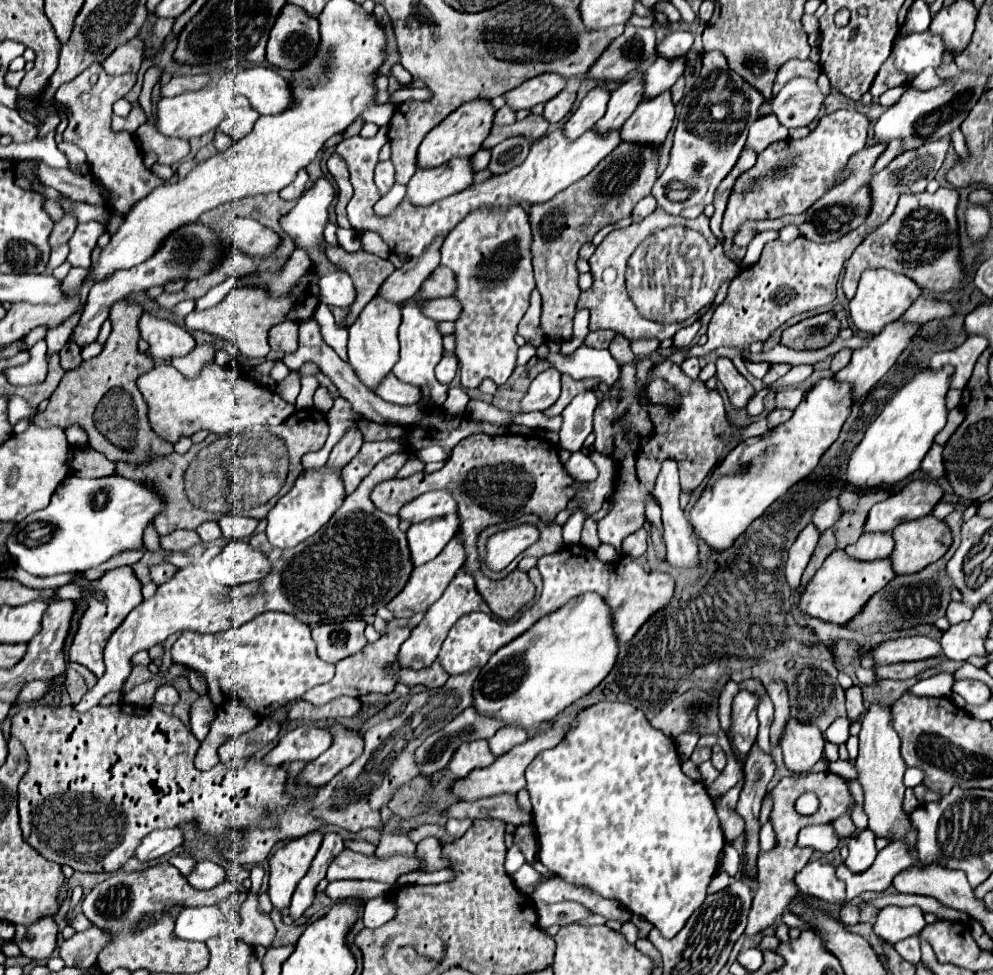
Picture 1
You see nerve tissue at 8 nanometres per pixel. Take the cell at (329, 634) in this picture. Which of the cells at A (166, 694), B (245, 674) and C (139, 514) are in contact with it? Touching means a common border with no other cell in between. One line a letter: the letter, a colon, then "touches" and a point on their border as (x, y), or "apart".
A: apart
B: touches (317, 651)
C: apart

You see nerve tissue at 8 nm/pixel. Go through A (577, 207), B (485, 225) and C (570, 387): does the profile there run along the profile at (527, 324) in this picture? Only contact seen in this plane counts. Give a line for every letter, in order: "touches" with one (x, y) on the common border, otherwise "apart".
A: touches (541, 315)
B: touches (525, 311)
C: apart

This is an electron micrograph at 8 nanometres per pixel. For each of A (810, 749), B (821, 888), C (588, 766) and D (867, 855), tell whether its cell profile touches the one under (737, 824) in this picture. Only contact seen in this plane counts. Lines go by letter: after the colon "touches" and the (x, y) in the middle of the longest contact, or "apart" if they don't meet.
A: apart
B: apart
C: touches (720, 823)
D: apart

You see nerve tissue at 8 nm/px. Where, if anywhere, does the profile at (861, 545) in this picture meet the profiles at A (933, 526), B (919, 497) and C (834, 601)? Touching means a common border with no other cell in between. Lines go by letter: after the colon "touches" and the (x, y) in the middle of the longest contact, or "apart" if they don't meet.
A: touches (894, 544)
B: touches (877, 532)
C: touches (863, 560)

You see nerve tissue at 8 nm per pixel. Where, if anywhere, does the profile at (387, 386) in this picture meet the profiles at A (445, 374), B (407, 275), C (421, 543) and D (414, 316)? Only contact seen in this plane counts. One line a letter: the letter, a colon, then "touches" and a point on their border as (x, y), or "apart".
A: apart
B: apart
C: apart
D: touches (404, 382)

